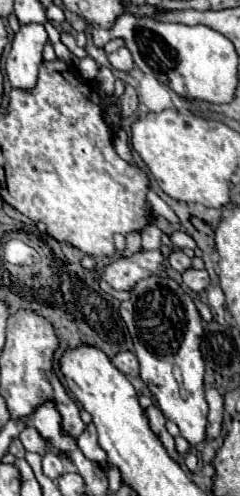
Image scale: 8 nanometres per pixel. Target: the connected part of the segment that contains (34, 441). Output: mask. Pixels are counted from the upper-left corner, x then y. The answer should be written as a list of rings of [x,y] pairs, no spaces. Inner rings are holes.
[[[33,427],[23,429],[21,435],[19,435],[19,439],[21,439],[21,443],[23,443],[23,447],[25,447],[27,451],[35,451],[35,453],[39,453],[39,455],[43,455],[45,451],[49,451],[49,443],[47,443],[47,441],[39,435],[39,431],[35,431]]]

